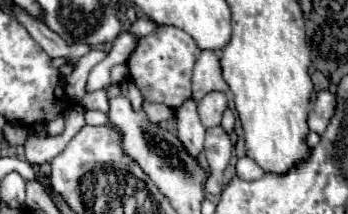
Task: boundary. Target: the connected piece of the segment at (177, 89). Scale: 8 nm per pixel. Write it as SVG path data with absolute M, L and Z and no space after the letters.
M159 27L153 35L139 39L137 49L131 53L127 61L129 79L141 89L143 99L179 107L191 95L193 65L199 53L201 49L197 49L197 43L185 31L177 27Z

